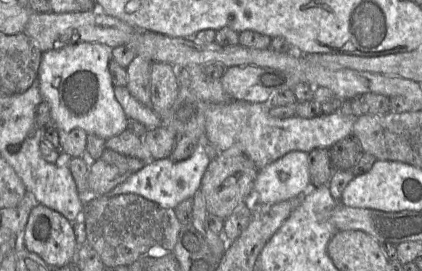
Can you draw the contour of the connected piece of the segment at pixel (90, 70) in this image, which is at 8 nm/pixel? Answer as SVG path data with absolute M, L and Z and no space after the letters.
M61 42L66 43L65 45L59 48L53 48L51 50L45 51L42 55L42 59L40 62L39 70L38 70L38 81L39 81L39 89L40 93L43 97L43 101L46 101L50 105L51 116L53 120L54 126L58 130L71 131L72 129L82 129L87 134L97 135L105 140L119 135L123 131L127 130L127 116L120 105L120 103L115 98L114 94L114 84L112 82L112 78L109 72L109 62L111 60L111 49L103 44L97 42Z

